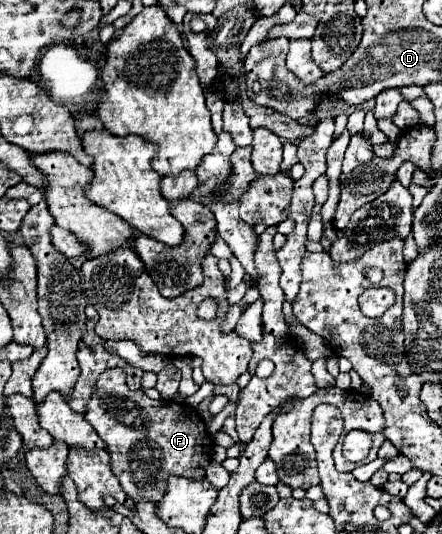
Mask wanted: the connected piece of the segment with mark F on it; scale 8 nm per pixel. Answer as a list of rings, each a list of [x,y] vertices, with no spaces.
[[[110,369],[104,371],[104,375],[98,379],[92,399],[86,407],[86,419],[88,423],[96,429],[96,433],[100,435],[100,439],[106,443],[108,453],[112,457],[112,473],[118,477],[124,493],[132,499],[132,501],[152,501],[152,503],[160,503],[160,499],[166,495],[166,487],[168,487],[168,477],[172,475],[180,475],[192,481],[200,481],[206,475],[206,467],[212,461],[212,439],[206,431],[206,425],[202,423],[200,413],[186,405],[186,403],[178,403],[178,401],[154,401],[150,397],[144,395],[144,391],[130,391],[126,387],[126,375],[122,369]]]

